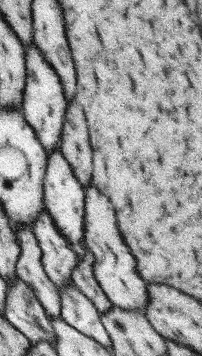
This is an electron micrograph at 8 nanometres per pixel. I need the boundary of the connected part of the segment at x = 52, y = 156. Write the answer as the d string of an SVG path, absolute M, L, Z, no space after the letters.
M59 147L48 153L43 184L45 209L66 241L70 242L70 248L76 252L78 260L83 259L87 253L82 247L85 238L85 188L74 178L74 169L66 161Z

